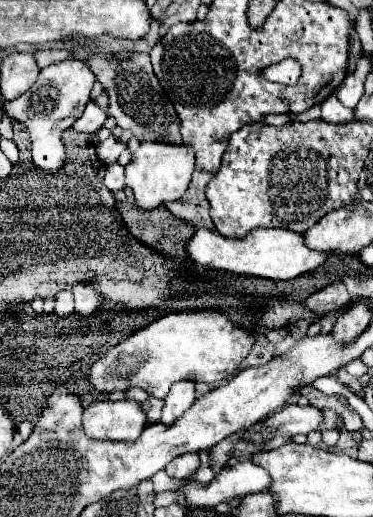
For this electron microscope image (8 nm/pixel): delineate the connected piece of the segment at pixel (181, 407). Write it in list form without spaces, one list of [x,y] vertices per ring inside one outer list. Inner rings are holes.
[[[182,381],[182,383],[174,385],[164,399],[166,403],[162,409],[162,423],[164,425],[174,423],[194,403],[194,399],[196,399],[194,397],[194,383]]]

